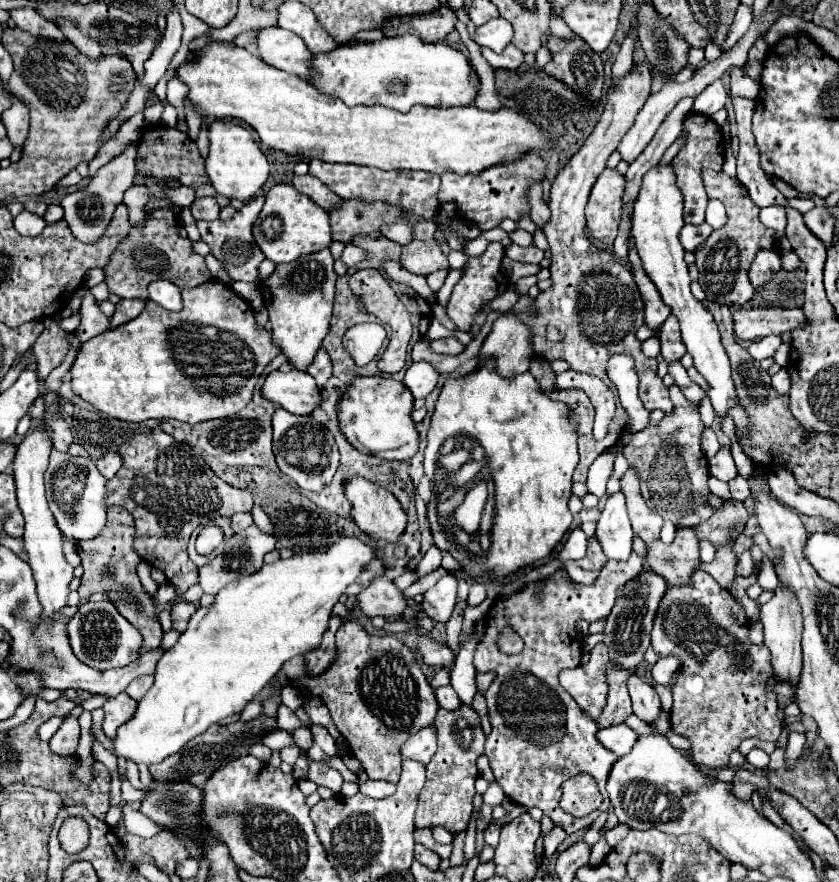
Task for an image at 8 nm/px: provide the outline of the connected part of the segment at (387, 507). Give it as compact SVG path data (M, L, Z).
M355 478L347 484L347 498L353 504L351 516L357 522L361 532L365 532L375 542L385 542L385 544L397 544L399 542L399 538L407 526L407 514L401 508L399 500L391 492L383 490L381 486L373 484L365 478Z

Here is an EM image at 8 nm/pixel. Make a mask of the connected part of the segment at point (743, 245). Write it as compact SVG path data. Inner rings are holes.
M703 170L703 182L709 198L717 198L725 204L729 220L721 230L715 230L701 248L693 252L695 264L699 268L699 284L707 300L725 306L739 306L753 298L755 288L751 286L747 272L759 248L775 248L775 232L759 220L759 208L749 196L741 194L739 186L729 176L715 170Z

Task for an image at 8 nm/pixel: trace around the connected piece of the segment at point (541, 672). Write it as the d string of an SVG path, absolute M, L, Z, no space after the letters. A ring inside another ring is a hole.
M633 552L629 560L609 560L593 586L573 586L571 580L567 580L567 572L561 568L545 580L539 594L535 594L535 584L529 584L519 594L513 594L507 600L497 600L485 620L485 640L475 650L475 670L495 674L495 680L485 690L491 722L485 756L489 758L493 776L513 802L529 808L539 806L543 814L551 816L553 822L563 826L567 834L589 828L595 818L607 810L605 784L611 764L615 764L619 756L599 744L595 736L597 724L585 716L569 692L561 688L557 674L563 668L577 668L581 664L583 638L575 632L575 622L586 620L591 623L599 618L607 618L615 604L617 588L621 588L625 580L637 576L643 564L645 558L637 556L637 552ZM507 624L511 624L515 630L521 630L521 638L525 642L521 654L507 656L499 652L495 644L497 632ZM581 772L587 772L595 778L605 800L595 814L571 818L559 808L561 784Z

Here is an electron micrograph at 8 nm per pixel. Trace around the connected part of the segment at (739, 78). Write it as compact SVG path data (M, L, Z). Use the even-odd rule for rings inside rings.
M733 68L729 76L731 76L731 80L729 80L729 94L731 94L731 98L743 96L743 98L755 100L757 92L759 92L759 82L751 80L749 76L745 76L741 68Z

